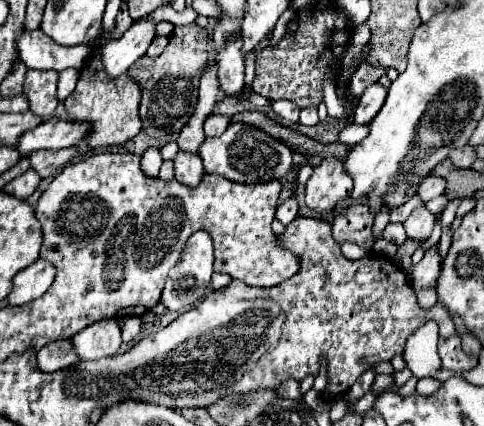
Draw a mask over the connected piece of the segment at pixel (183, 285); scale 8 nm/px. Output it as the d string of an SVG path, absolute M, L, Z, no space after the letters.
M195 231L181 251L181 261L169 271L165 291L163 291L163 305L171 311L185 311L195 301L199 301L205 293L205 289L211 283L213 275L213 241L207 231Z

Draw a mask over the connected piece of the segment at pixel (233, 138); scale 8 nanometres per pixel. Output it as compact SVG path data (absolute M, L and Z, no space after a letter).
M231 123L221 137L205 137L199 147L205 173L217 173L237 183L265 183L281 179L291 167L291 149L281 141L273 139L259 127L247 123Z

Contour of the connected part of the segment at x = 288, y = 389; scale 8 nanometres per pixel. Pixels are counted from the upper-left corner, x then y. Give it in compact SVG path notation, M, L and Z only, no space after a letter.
M287 379L287 383L281 383L281 387L275 389L275 393L285 399L299 399L299 383L293 379Z

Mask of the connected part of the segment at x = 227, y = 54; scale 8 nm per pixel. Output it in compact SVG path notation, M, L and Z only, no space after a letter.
M241 35L229 43L229 47L221 47L217 57L217 75L221 89L225 95L233 97L241 91L245 79L245 63L241 55Z

